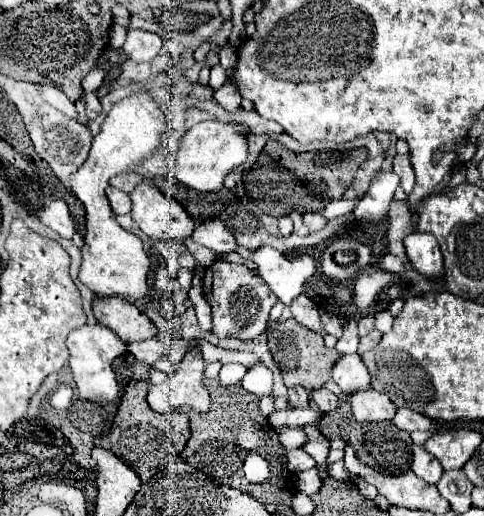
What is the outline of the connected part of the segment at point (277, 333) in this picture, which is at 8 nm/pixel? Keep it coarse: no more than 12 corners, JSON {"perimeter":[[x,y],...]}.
{"perimeter":[[293,317],[267,327],[285,385],[319,389],[339,353]]}

